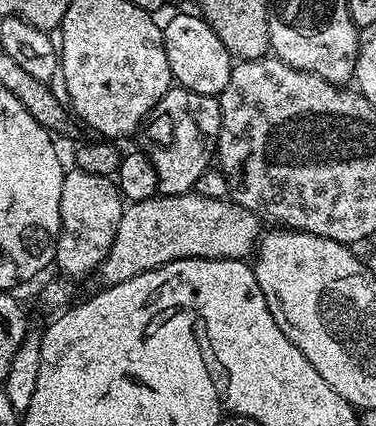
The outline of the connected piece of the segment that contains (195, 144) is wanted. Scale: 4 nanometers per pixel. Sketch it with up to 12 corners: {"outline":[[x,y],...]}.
{"outline":[[173,87],[142,126],[162,196],[190,192],[218,150],[220,105]]}

